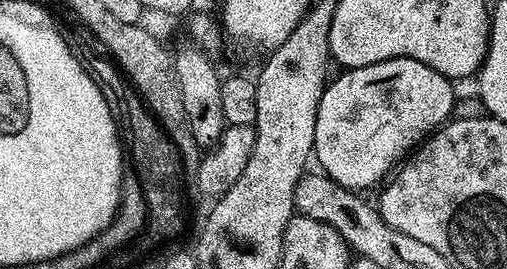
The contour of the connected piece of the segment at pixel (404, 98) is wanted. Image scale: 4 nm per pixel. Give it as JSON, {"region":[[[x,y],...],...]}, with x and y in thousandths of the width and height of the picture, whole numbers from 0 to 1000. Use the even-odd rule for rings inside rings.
{"region":[[[791,208],[673,275],[635,338],[615,580],[627,591],[625,621],[679,699],[751,688],[795,584],[890,442],[899,401],[890,297],[815,216]]]}

